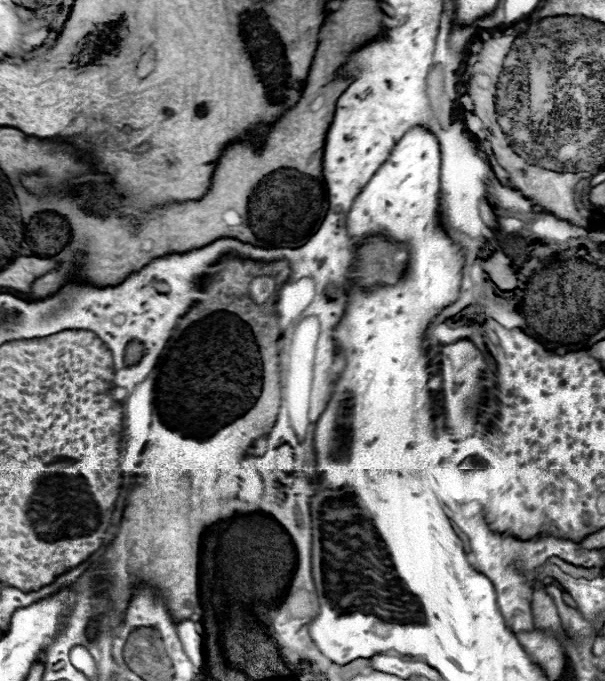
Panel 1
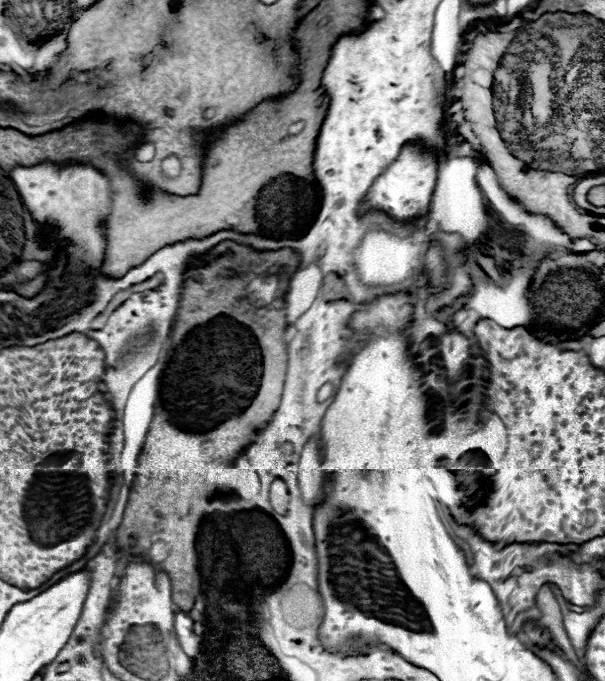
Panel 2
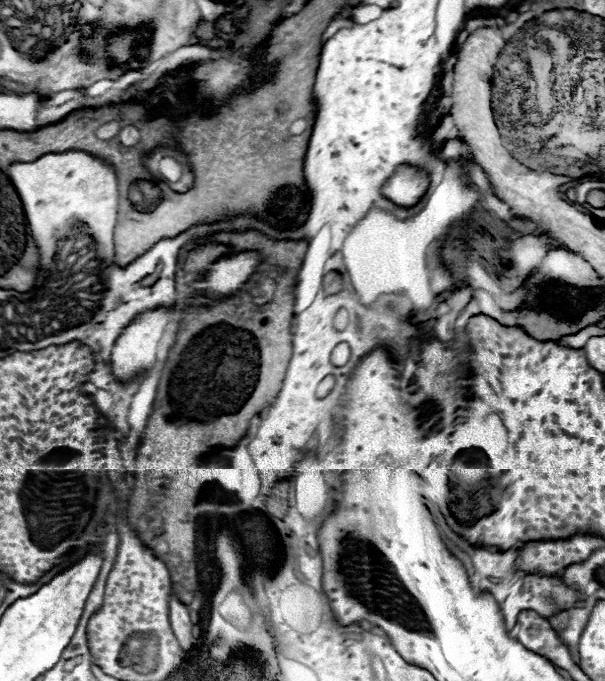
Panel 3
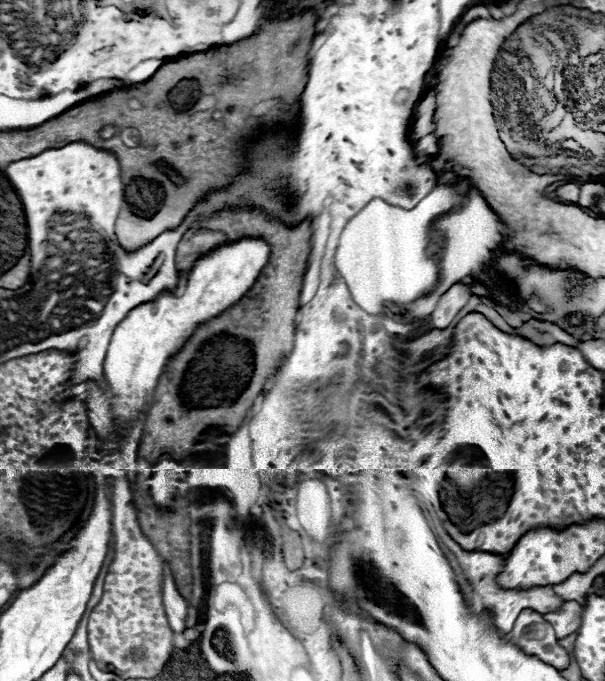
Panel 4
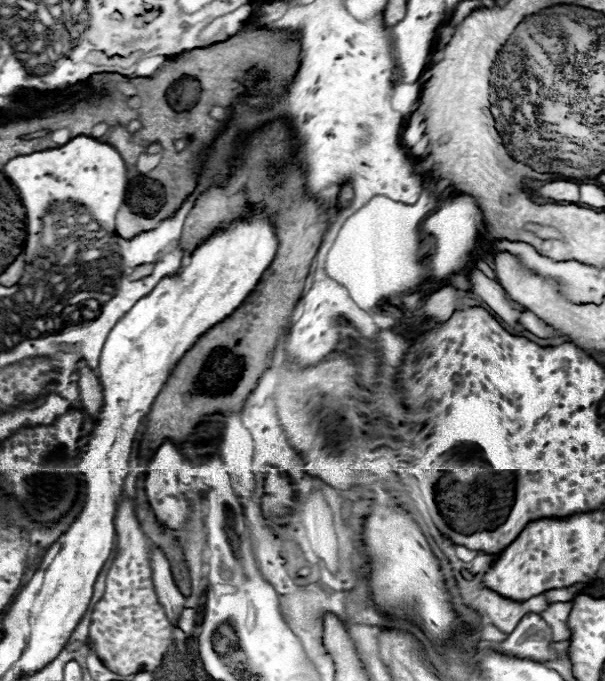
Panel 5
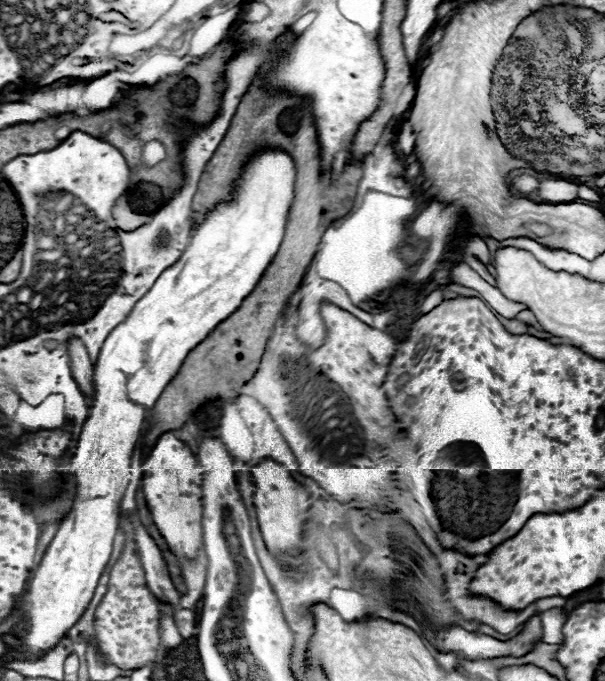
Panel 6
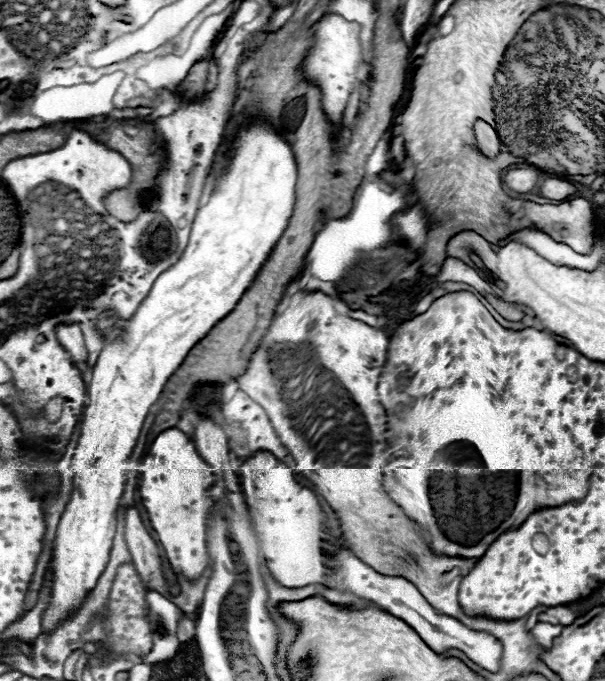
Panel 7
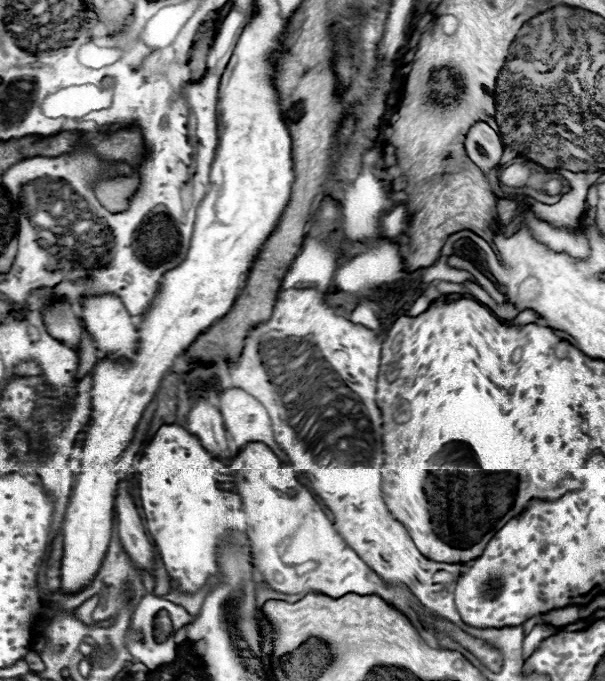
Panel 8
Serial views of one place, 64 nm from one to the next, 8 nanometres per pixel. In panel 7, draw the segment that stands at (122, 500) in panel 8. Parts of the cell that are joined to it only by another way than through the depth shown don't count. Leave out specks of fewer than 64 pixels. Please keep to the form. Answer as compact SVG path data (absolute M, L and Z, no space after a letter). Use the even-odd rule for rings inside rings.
M128 508L124 512L124 538L128 542L128 552L134 560L134 566L144 582L146 588L156 590L164 596L168 596L166 582L162 576L162 564L160 564L160 552L152 536L146 532L146 526L142 524L142 518L136 508Z

